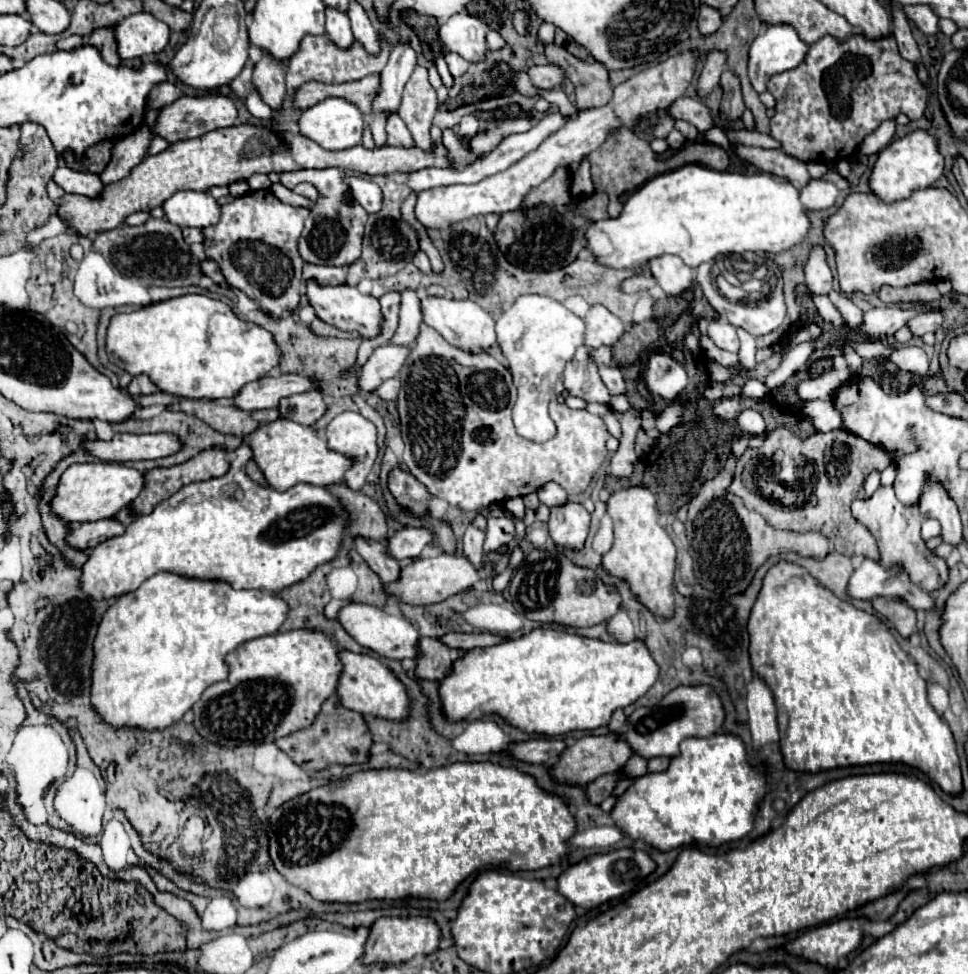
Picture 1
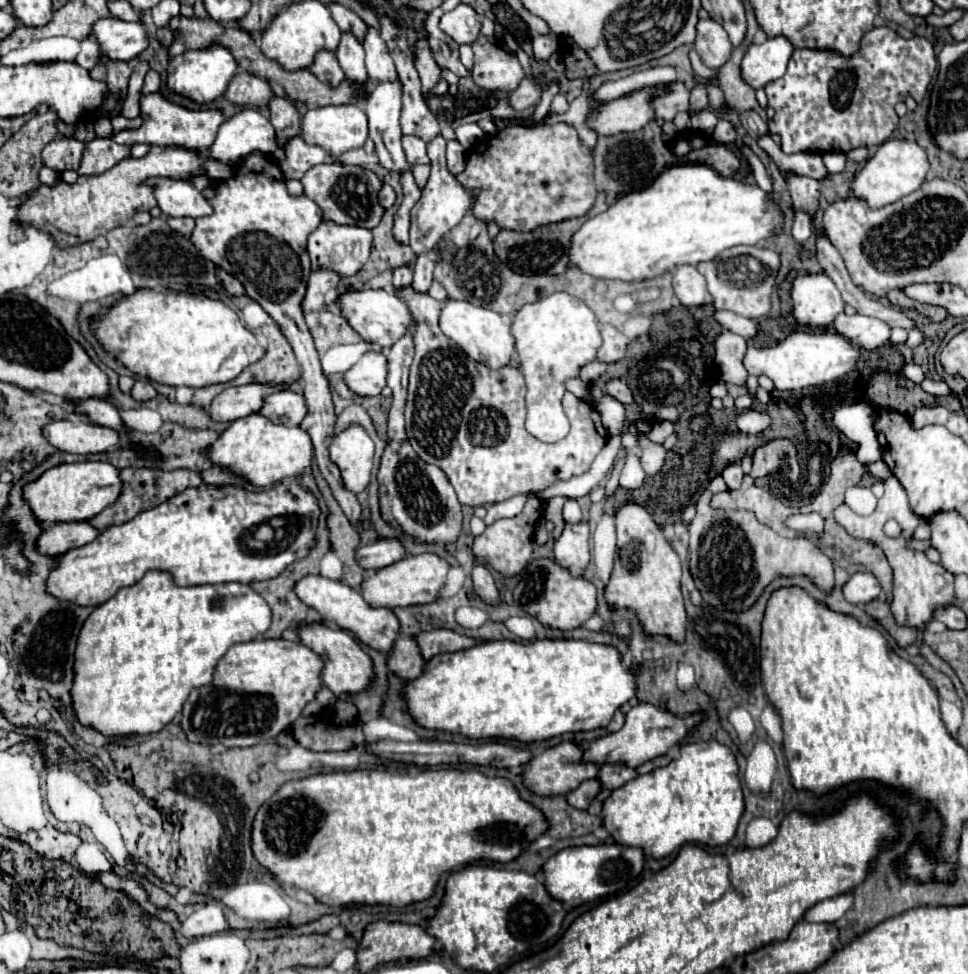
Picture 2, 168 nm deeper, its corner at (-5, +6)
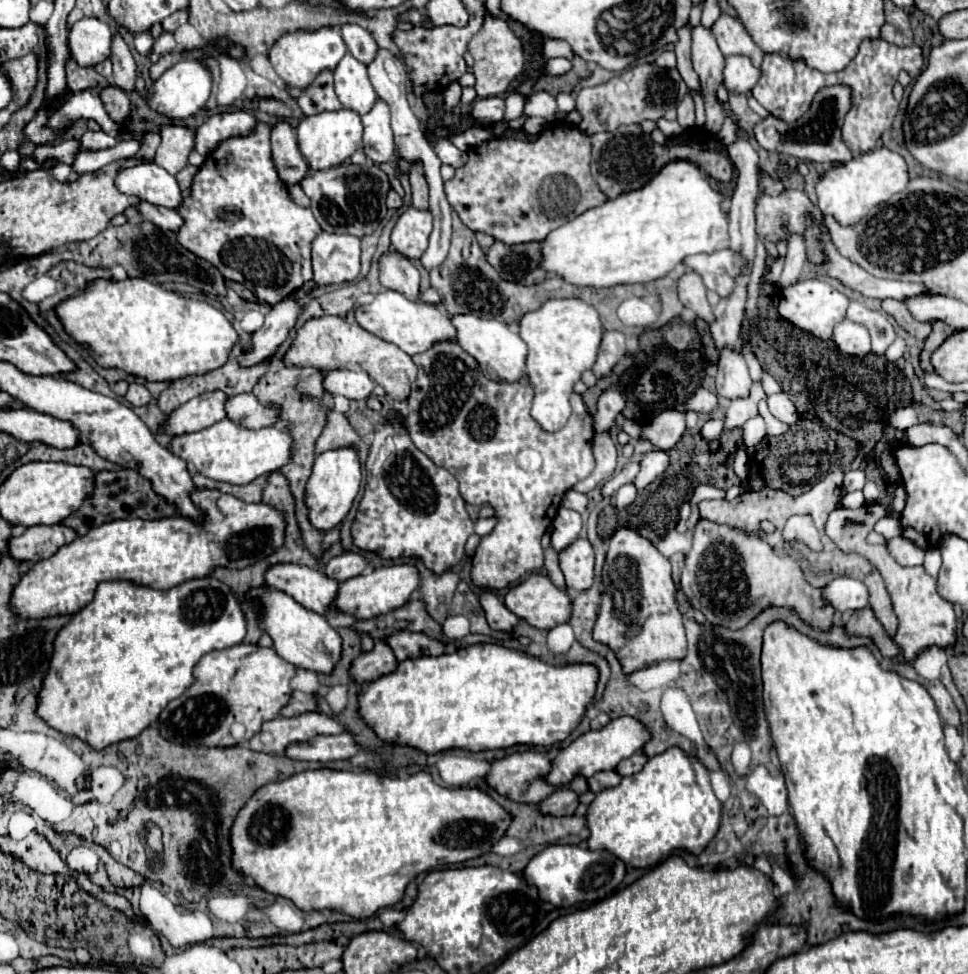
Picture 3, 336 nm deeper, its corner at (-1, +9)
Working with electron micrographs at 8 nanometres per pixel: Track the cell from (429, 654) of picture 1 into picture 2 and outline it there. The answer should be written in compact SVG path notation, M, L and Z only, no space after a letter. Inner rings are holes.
M398 635L398 641L388 655L388 669L400 679L416 679L422 675L424 663L414 637Z

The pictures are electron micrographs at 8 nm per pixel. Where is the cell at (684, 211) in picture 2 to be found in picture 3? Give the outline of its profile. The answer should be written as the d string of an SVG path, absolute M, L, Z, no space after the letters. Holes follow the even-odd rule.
M668 162L644 188L632 190L630 194L620 194L614 200L606 200L602 206L586 210L578 218L566 222L566 226L550 232L542 242L542 268L546 272L560 274L570 284L594 288L658 280L672 272L676 264L684 262L686 256L714 254L716 250L728 246L730 234L724 198L726 196L708 182L708 174L694 162Z

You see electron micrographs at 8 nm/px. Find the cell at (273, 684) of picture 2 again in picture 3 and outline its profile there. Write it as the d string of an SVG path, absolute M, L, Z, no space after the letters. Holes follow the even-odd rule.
M236 644L226 650L214 650L198 662L194 668L196 682L182 694L172 700L170 706L160 714L158 728L160 734L176 744L196 744L196 746L236 746L246 744L264 722L280 716L280 710L290 702L292 690L290 680L296 676L298 668L276 654L274 648L260 648L258 644Z

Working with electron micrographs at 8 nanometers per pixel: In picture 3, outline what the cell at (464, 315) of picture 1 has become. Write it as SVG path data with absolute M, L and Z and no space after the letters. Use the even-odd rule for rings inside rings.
M456 314L450 318L456 328L456 342L482 366L486 378L516 382L524 374L526 360L526 344L522 338L506 324L496 318L480 318L476 314Z

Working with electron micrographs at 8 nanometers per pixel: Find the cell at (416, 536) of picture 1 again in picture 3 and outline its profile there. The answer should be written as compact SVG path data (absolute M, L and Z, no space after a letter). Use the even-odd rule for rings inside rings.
M342 552L340 556L332 558L326 564L326 574L330 574L332 578L338 578L338 582L344 582L348 578L354 578L358 574L362 574L368 566L368 560L360 554L360 552Z

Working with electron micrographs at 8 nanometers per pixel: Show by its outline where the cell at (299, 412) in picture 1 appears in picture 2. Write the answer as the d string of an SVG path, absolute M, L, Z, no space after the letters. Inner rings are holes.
M284 389L266 397L260 413L270 421L282 421L282 425L300 425L308 409L302 395Z

